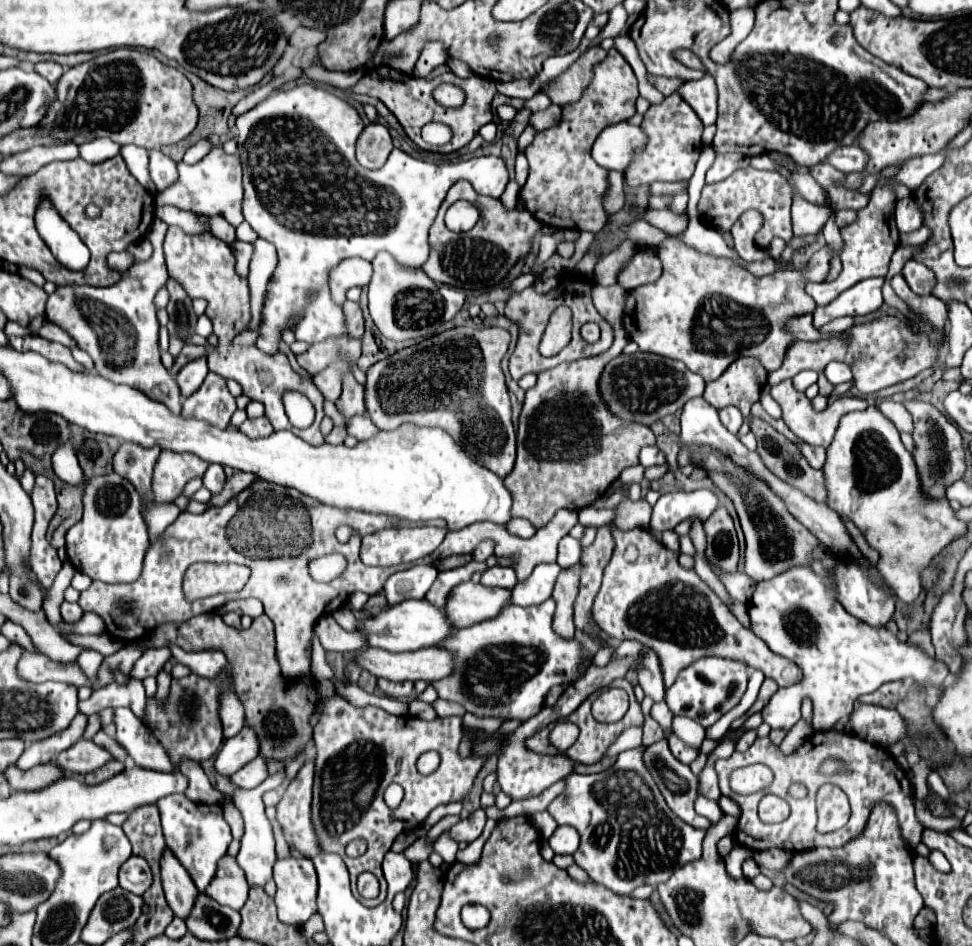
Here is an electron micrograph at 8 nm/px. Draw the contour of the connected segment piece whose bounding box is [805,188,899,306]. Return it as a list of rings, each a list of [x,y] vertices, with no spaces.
[[[877,188],[869,200],[869,204],[861,210],[857,210],[855,222],[847,224],[841,228],[841,236],[845,242],[845,248],[841,252],[841,262],[843,270],[833,282],[821,282],[821,284],[809,284],[805,290],[813,300],[823,306],[829,304],[833,298],[837,298],[843,290],[855,286],[861,280],[875,278],[875,276],[885,276],[889,270],[889,260],[891,254],[895,252],[899,244],[899,232],[895,226],[895,198],[889,188]]]

